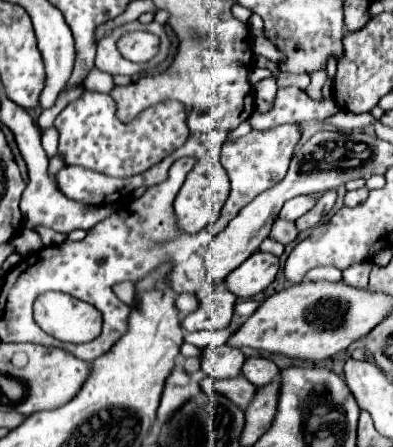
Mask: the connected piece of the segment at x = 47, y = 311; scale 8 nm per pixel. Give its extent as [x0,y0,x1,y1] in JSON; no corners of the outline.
[35,293,101,343]

